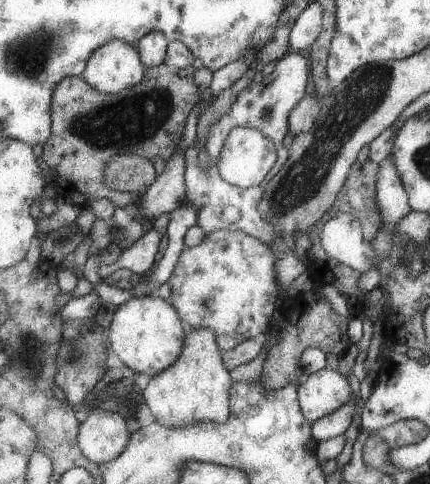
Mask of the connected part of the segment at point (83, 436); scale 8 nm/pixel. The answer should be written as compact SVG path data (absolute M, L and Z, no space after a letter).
M93 408L84 420L80 420L77 443L81 453L99 465L117 457L128 443L129 436L120 412Z

